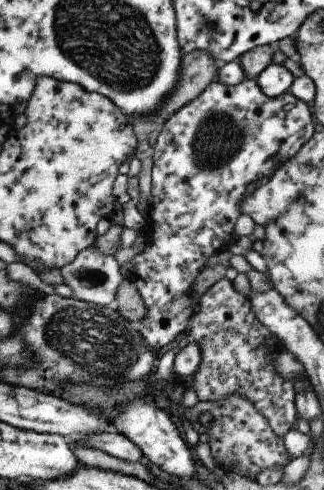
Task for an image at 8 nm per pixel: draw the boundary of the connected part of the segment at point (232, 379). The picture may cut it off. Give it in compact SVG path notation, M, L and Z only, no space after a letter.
M226 277L205 290L199 297L197 311L191 316L191 335L188 340L197 342L202 351L194 390L199 400L220 400L237 392L255 404L268 421L276 436L284 435L296 427L299 417L296 410L294 385L286 380L271 363L266 342L272 337L253 311L249 297L239 294Z

